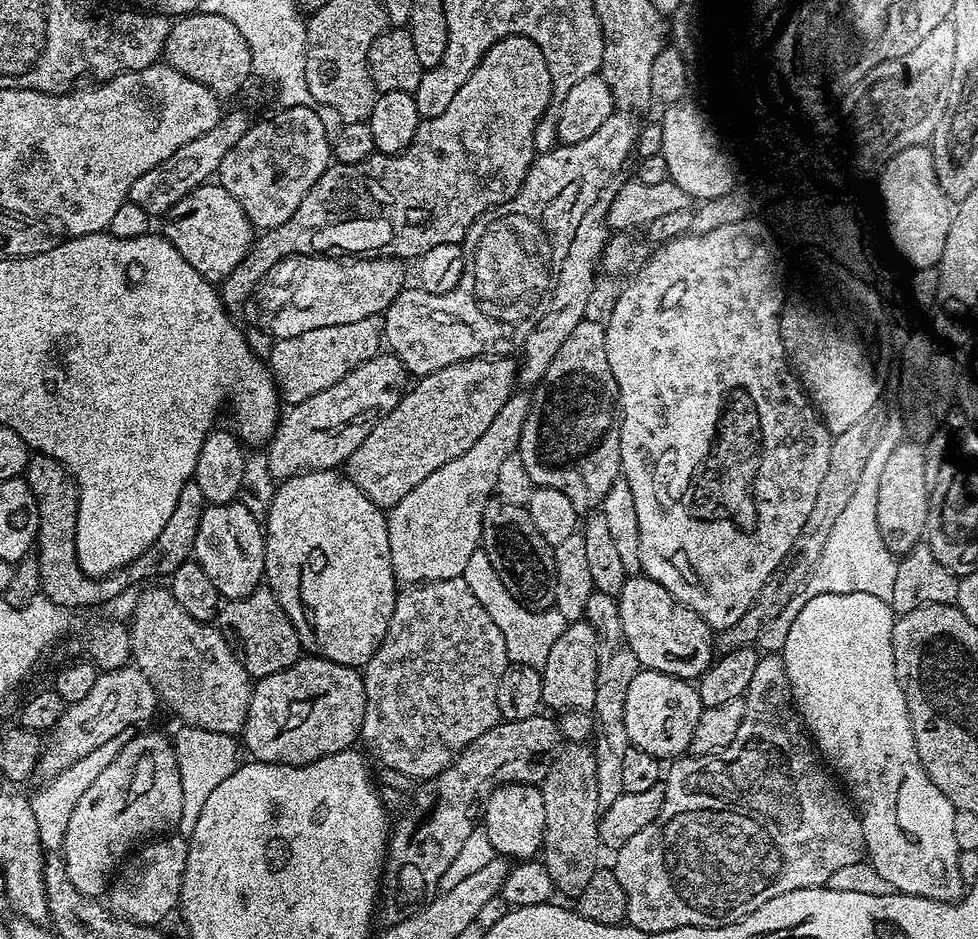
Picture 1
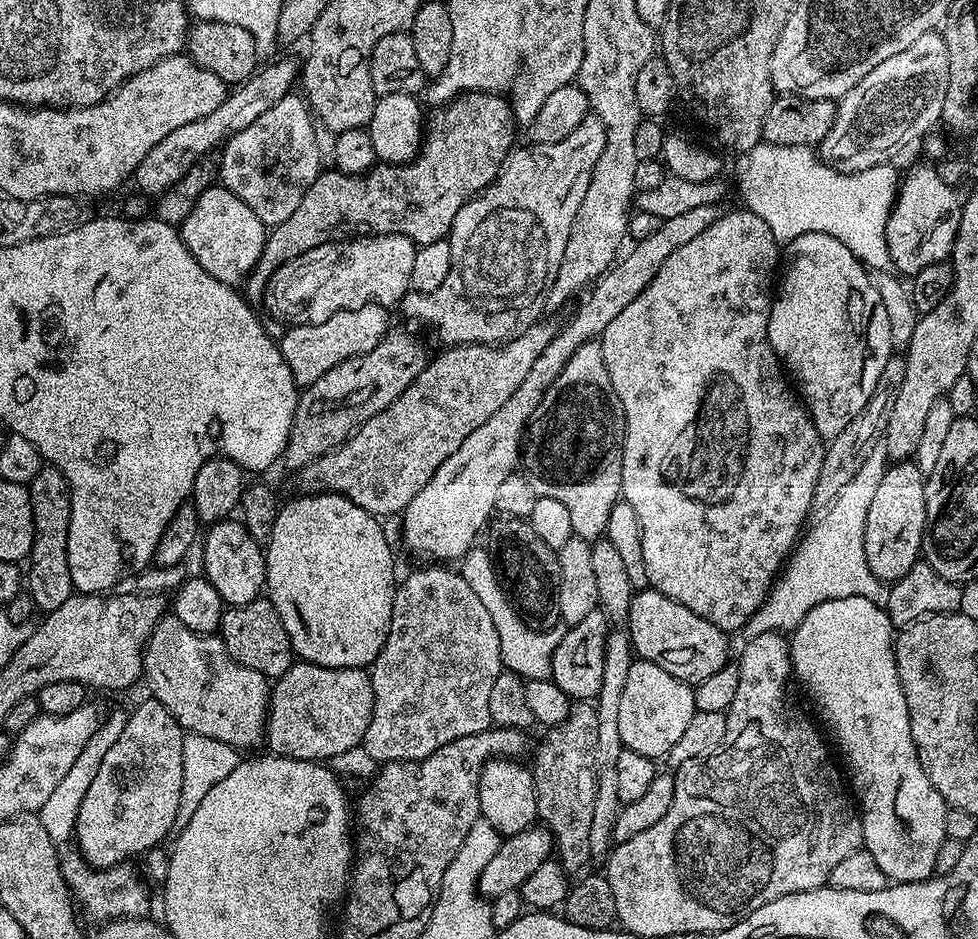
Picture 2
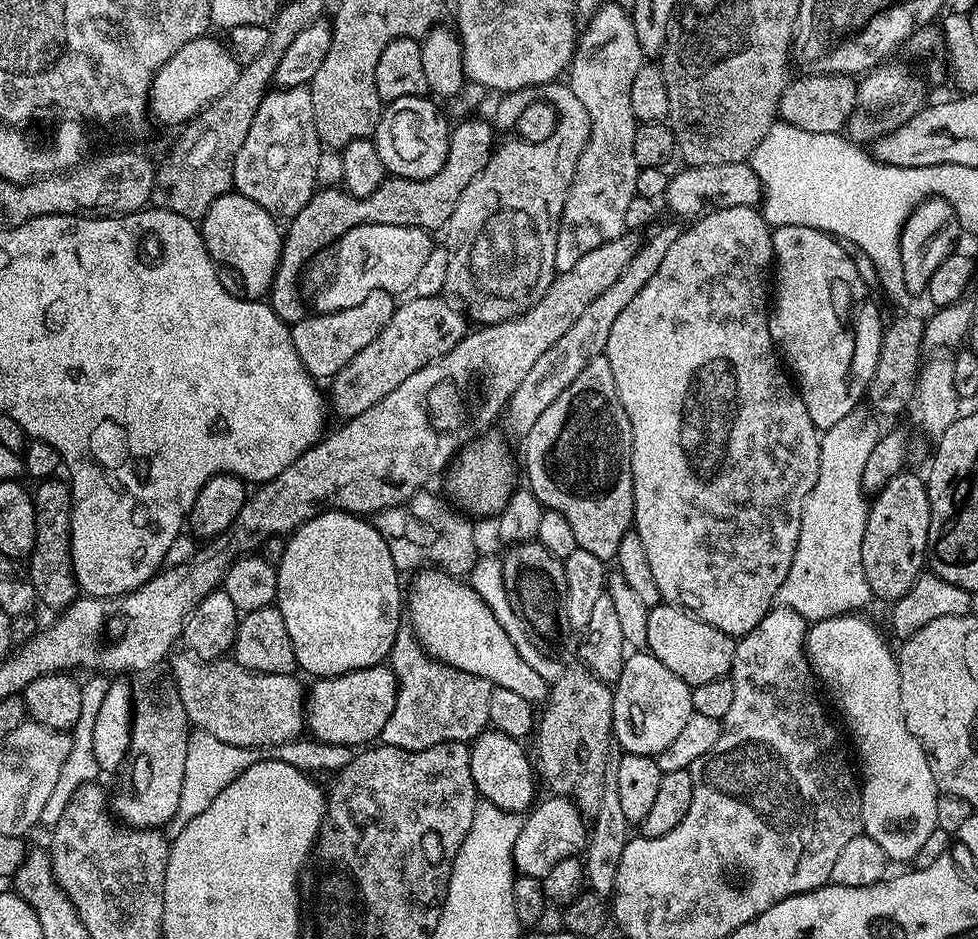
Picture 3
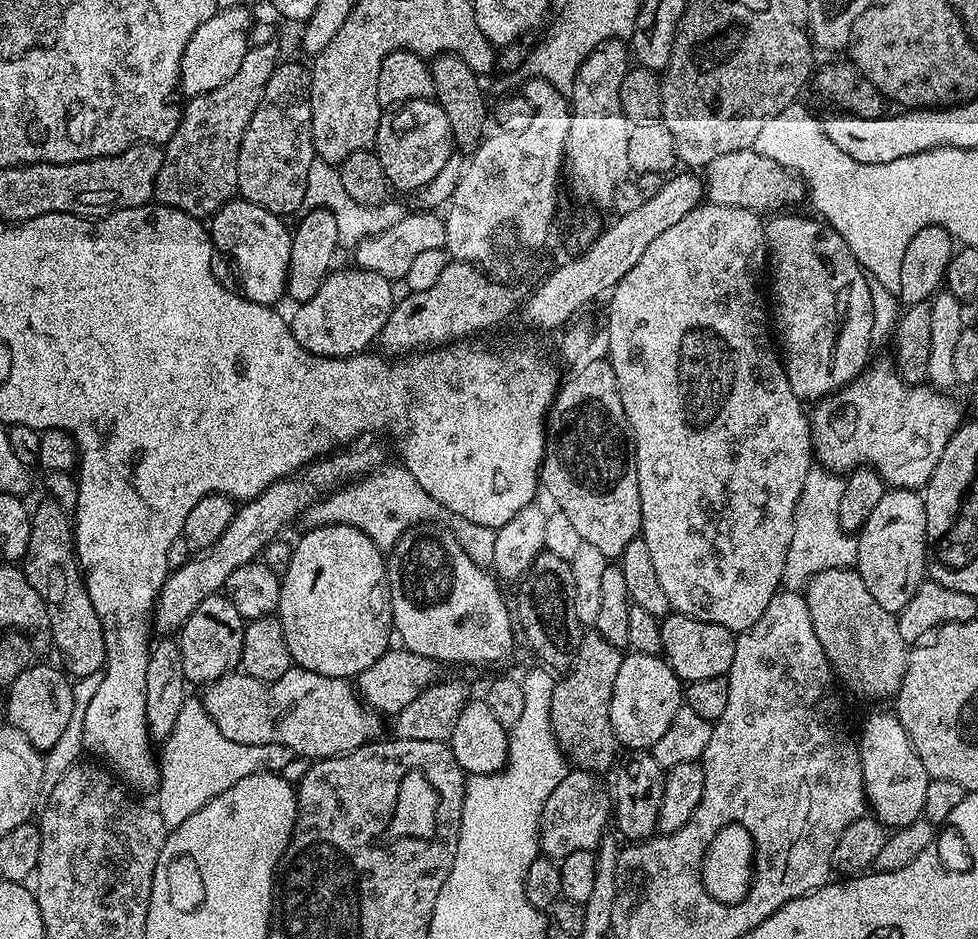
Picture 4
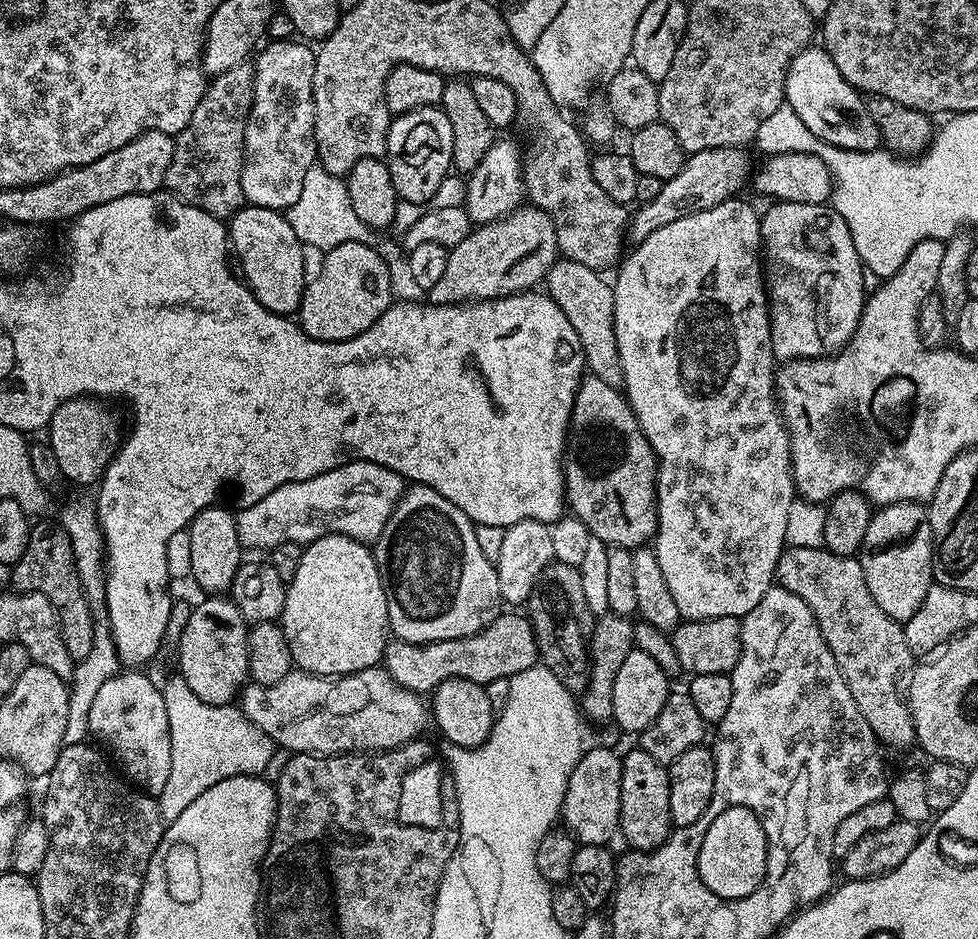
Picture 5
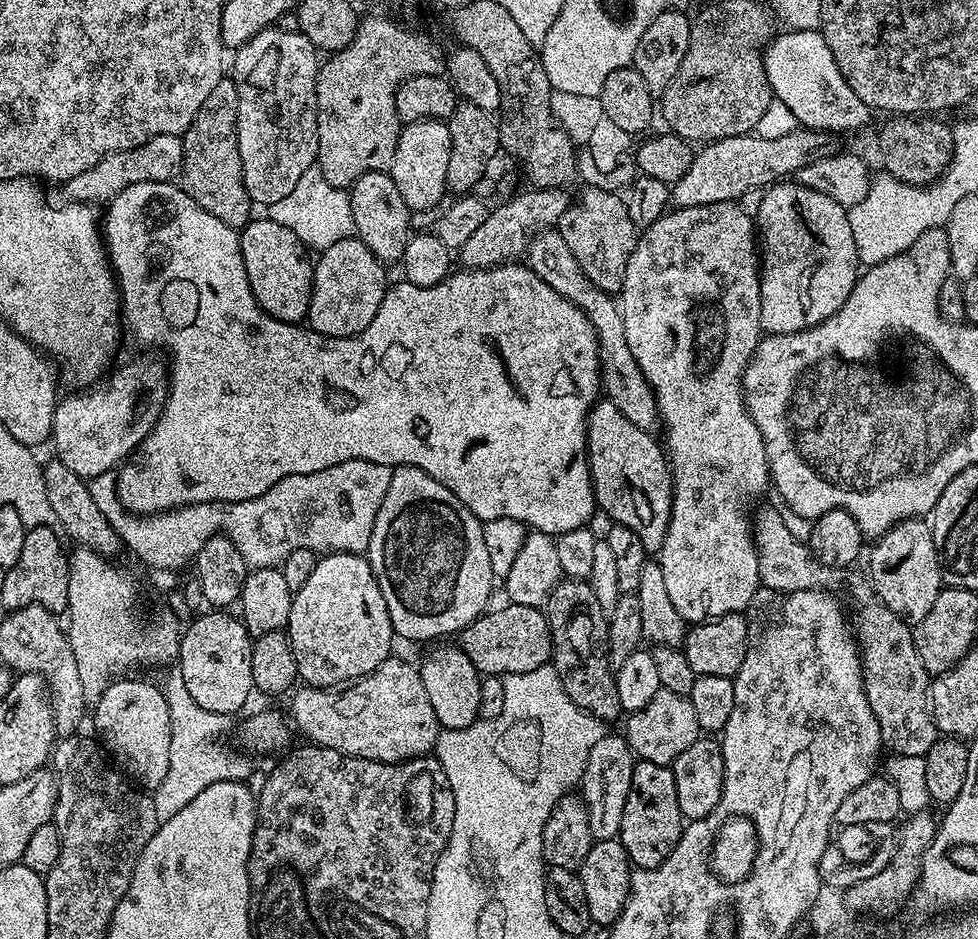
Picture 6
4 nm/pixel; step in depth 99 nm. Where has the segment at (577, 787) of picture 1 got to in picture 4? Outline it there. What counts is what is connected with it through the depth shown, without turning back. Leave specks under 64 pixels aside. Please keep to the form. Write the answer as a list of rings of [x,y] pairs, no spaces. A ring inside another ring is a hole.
[[[595,630],[581,635],[576,655],[570,667],[563,673],[564,680],[555,681],[550,698],[550,722],[565,757],[577,769],[604,774],[618,760],[618,741],[614,726],[610,726],[610,698],[614,690],[614,678],[618,678],[621,649],[615,648]]]

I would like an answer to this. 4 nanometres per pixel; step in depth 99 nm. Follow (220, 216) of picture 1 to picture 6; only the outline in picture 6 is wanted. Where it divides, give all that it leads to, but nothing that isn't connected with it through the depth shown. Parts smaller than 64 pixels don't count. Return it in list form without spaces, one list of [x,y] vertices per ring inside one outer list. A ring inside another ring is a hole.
[[[267,218],[249,220],[243,228],[239,229],[239,233],[242,262],[246,266],[246,278],[250,282],[250,290],[262,306],[262,310],[287,324],[300,324],[307,317],[312,293],[314,260],[313,257],[308,257],[309,249],[295,236],[294,231]]]

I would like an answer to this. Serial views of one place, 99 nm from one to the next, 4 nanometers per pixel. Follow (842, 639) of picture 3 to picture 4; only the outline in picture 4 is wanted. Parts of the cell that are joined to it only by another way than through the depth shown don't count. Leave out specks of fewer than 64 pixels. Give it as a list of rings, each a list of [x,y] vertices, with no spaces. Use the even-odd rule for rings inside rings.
[[[895,711],[870,713],[860,732],[858,728],[858,743],[866,804],[876,819],[889,830],[905,828],[921,819],[930,777]]]

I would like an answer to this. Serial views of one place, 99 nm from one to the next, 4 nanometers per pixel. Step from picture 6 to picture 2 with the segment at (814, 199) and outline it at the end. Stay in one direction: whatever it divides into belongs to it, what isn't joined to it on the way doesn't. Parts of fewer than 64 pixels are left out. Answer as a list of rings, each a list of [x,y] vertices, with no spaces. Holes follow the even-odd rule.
[[[821,232],[802,234],[798,238],[787,241],[782,256],[785,261],[787,259],[792,261],[789,262],[784,277],[782,277],[783,272],[779,277],[778,287],[774,292],[772,309],[768,319],[768,341],[776,351],[776,357],[782,362],[787,375],[794,381],[795,387],[807,407],[808,415],[812,418],[812,424],[818,430],[818,434],[821,438],[831,438],[842,434],[842,430],[846,430],[846,426],[850,426],[850,422],[854,418],[858,418],[858,414],[866,406],[866,402],[870,402],[870,398],[874,394],[874,386],[878,386],[878,378],[882,375],[882,366],[886,366],[886,362],[894,355],[892,320],[888,317],[888,308],[884,305],[879,290],[872,285],[871,278],[873,279],[873,277],[870,275],[869,269],[860,263],[860,259],[851,250],[846,246],[842,246],[842,242],[838,242],[838,238],[830,238],[830,234],[822,234]]]

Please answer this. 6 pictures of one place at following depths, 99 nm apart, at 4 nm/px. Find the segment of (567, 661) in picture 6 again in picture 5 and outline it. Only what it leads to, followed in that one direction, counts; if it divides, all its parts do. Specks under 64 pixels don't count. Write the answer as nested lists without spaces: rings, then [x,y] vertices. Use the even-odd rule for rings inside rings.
[[[559,562],[548,564],[546,570],[542,570],[536,588],[528,596],[526,615],[532,621],[539,659],[556,675],[558,682],[562,682],[562,686],[566,686],[573,694],[583,693],[590,671],[594,617],[590,606],[586,606],[579,567]]]

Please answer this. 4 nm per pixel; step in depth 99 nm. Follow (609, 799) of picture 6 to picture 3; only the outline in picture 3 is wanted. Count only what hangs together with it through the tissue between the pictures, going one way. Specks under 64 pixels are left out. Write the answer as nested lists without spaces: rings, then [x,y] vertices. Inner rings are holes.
[[[549,795],[547,799],[537,803],[521,821],[512,850],[513,867],[519,875],[542,878],[554,862],[583,853],[588,842],[590,828],[576,805],[567,796]]]

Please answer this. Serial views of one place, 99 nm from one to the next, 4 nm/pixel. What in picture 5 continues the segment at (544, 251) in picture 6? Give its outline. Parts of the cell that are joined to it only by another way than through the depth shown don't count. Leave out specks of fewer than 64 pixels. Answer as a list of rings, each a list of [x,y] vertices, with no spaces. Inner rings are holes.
[[[557,258],[546,275],[546,292],[562,310],[562,314],[570,318],[570,326],[574,326],[574,334],[578,334],[578,342],[584,351],[587,371],[602,378],[606,386],[620,388],[624,383],[624,375],[614,334],[613,285],[600,276],[603,275],[597,269],[582,266],[582,262]]]

